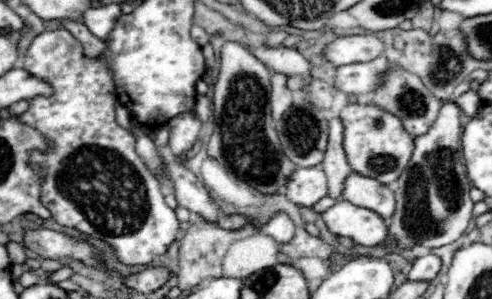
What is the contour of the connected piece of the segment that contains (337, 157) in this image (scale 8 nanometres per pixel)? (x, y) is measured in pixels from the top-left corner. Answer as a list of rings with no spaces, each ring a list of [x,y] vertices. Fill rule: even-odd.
[[[334,118],[330,122],[330,138],[328,138],[328,148],[322,160],[322,170],[328,176],[328,190],[330,190],[330,198],[338,200],[342,196],[342,188],[344,188],[344,180],[346,176],[352,172],[342,148],[342,122],[338,118]]]

